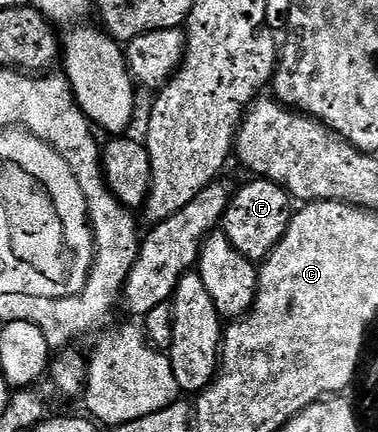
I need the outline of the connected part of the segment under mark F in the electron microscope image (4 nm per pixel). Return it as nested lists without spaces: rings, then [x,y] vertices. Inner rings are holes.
[[[253,178],[250,181],[250,184],[243,185],[238,192],[236,189],[232,193],[229,205],[225,211],[223,231],[226,238],[231,242],[231,246],[235,246],[235,250],[239,250],[239,254],[243,254],[251,261],[261,262],[264,261],[265,257],[272,254],[277,248],[278,242],[287,234],[287,226],[290,220],[293,219],[295,211],[295,201],[288,190],[275,182],[264,178]]]

